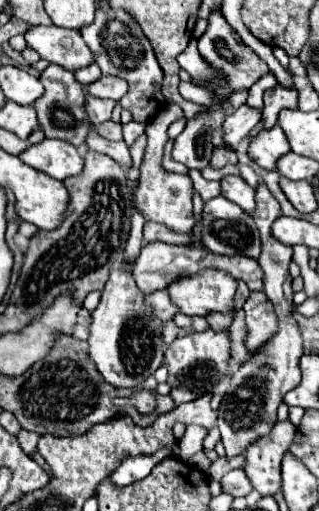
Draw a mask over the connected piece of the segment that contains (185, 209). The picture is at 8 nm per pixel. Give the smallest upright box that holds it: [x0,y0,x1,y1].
[134,104,196,232]

